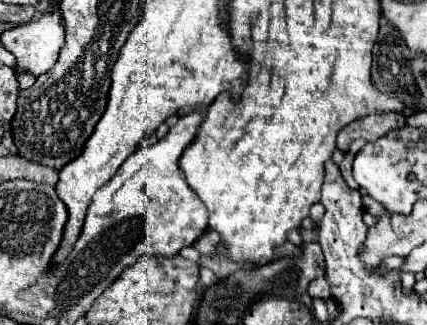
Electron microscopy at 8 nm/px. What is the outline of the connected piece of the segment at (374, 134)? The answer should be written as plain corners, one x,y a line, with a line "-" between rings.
375,112
371,116
359,118
357,122
351,122
337,134
337,148
341,152
349,150
349,144
357,138
365,140
377,140
385,136
389,130
405,126
405,116
399,112

